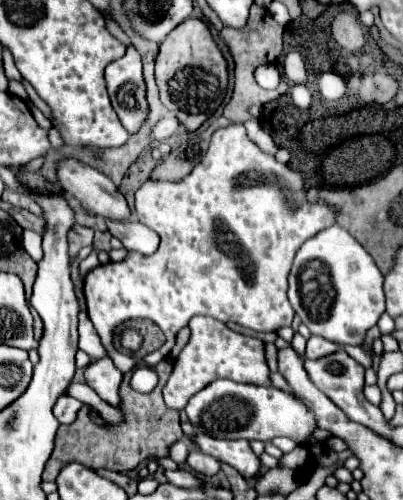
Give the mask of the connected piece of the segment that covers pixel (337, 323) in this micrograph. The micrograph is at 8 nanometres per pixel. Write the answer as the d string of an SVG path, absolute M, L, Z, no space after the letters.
M330 226L306 240L296 252L288 298L312 334L338 344L362 344L368 328L376 326L386 310L382 280L382 272L362 244L344 228Z

